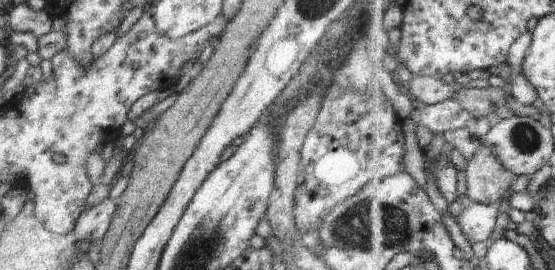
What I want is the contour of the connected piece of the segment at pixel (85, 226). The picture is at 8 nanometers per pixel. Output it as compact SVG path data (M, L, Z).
M110 198L92 207L86 207L78 217L73 233L78 241L93 244L106 235L117 205Z

